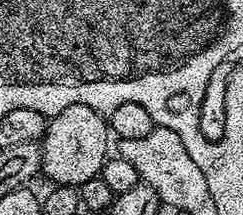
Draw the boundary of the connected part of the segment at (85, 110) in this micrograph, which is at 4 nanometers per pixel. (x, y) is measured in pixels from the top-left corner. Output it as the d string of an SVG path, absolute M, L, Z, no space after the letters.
M70 105L62 109L62 113L48 119L48 128L39 142L43 178L48 178L47 182L52 185L79 188L86 181L97 178L102 165L110 158L108 139L108 120L101 112L90 109L90 105Z

